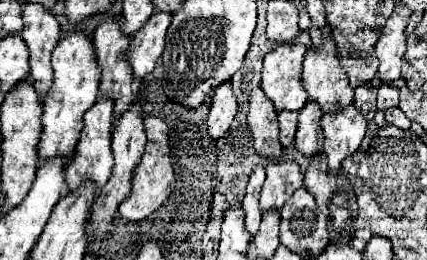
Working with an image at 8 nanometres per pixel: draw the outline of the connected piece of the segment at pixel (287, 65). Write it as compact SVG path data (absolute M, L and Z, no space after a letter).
M281 43L265 55L261 87L277 111L299 111L307 103L307 91L301 83L305 51L305 45Z

